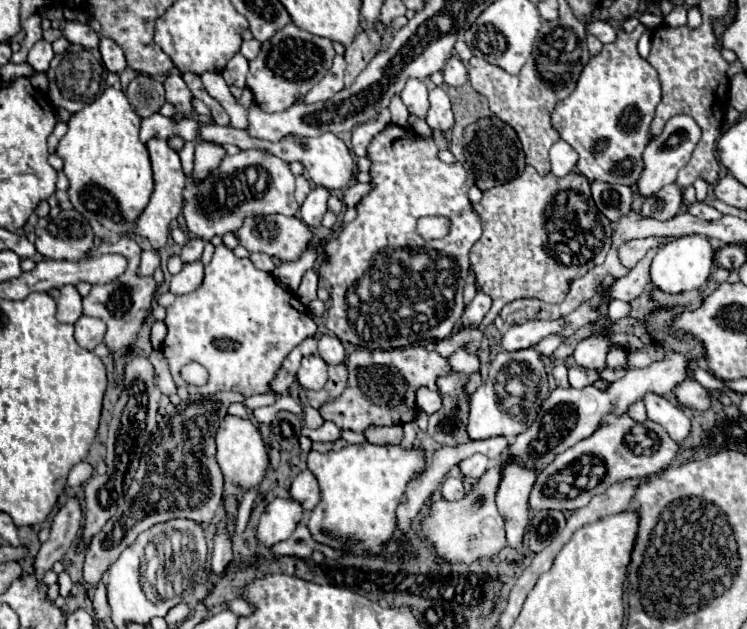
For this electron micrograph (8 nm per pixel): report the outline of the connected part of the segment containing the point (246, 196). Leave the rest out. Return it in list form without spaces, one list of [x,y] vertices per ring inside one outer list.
[[[240,150],[234,156],[224,156],[220,166],[214,168],[204,180],[196,180],[192,174],[188,174],[182,198],[182,214],[188,232],[200,236],[202,240],[212,240],[214,236],[240,230],[248,216],[296,216],[300,210],[294,200],[294,174],[290,164],[260,150]]]

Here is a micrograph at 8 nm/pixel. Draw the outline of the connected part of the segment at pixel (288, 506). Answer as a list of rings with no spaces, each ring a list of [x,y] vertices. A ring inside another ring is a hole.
[[[276,498],[266,506],[266,510],[260,516],[256,540],[262,546],[272,548],[274,544],[286,540],[294,532],[300,518],[302,518],[300,504],[296,504],[292,498],[286,498],[286,500]]]

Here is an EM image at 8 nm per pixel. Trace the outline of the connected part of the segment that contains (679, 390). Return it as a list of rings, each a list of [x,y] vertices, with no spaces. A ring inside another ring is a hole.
[[[690,376],[684,378],[682,382],[678,382],[672,392],[674,392],[678,404],[682,404],[690,410],[696,410],[696,412],[710,410],[712,402],[714,402],[714,396],[710,394],[710,390],[704,388],[698,380],[694,380]]]

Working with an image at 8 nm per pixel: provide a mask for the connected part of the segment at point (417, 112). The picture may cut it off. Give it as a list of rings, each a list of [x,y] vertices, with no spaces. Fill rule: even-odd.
[[[408,80],[408,84],[404,86],[404,92],[400,94],[400,98],[402,98],[402,102],[406,104],[406,108],[412,116],[416,116],[420,120],[426,118],[430,104],[428,104],[428,90],[426,90],[424,82]]]

